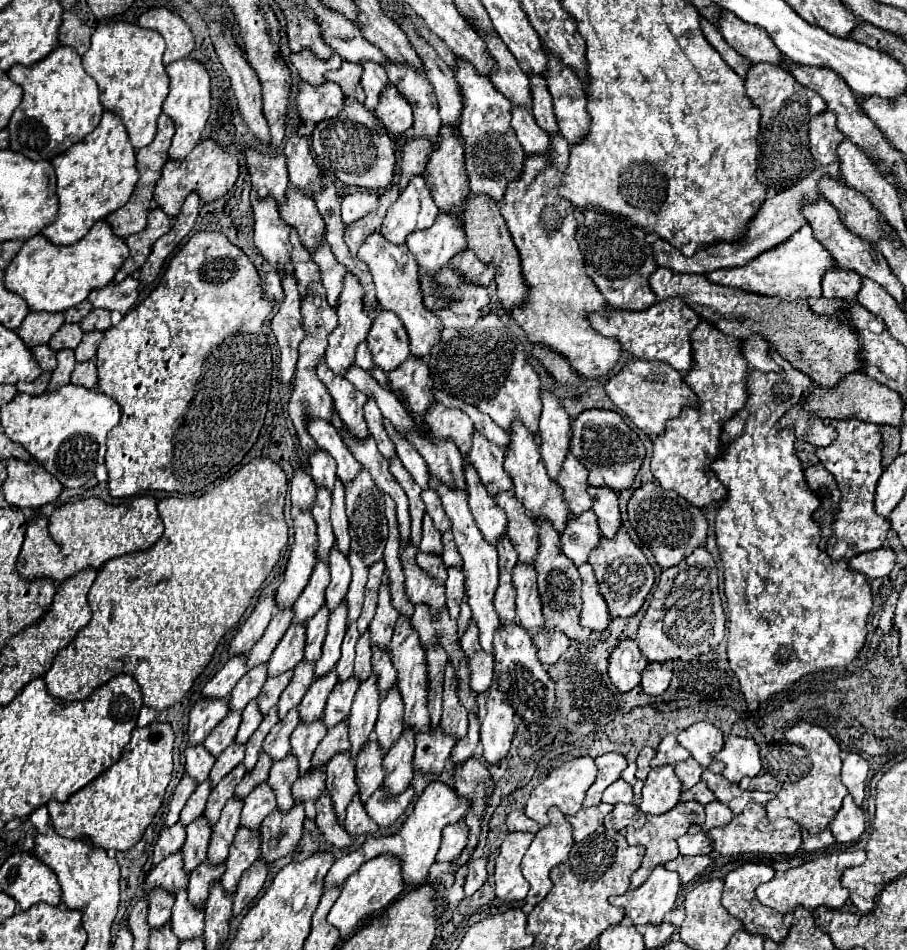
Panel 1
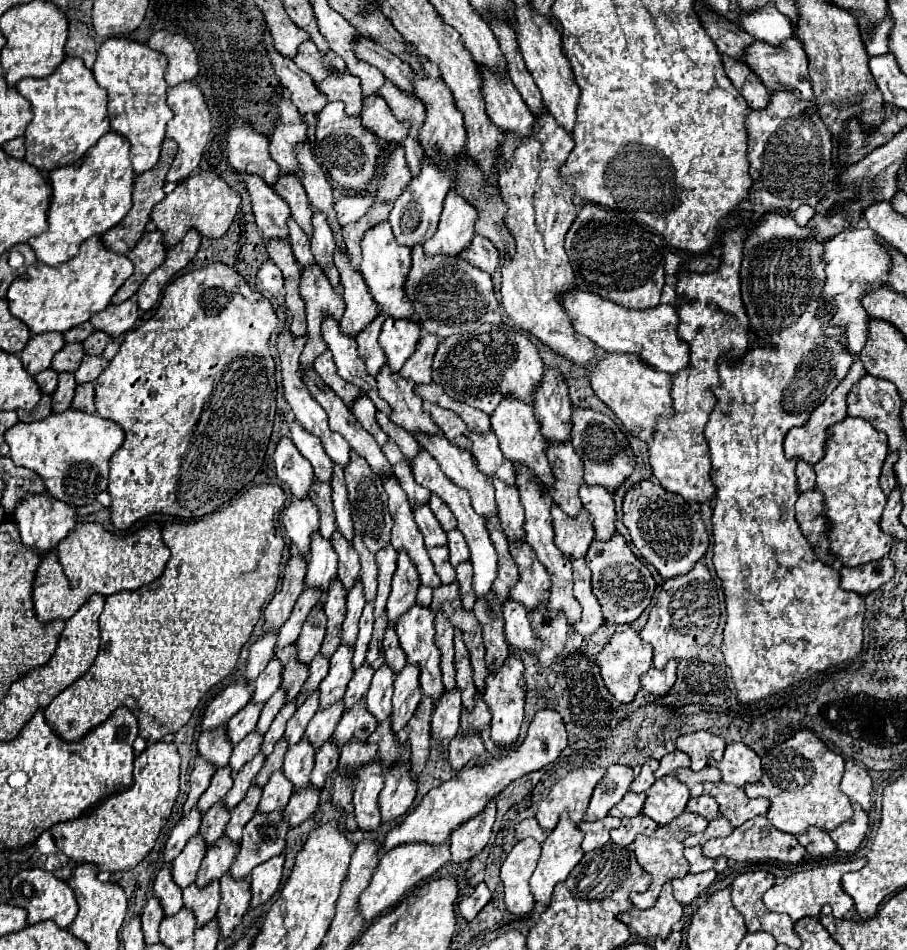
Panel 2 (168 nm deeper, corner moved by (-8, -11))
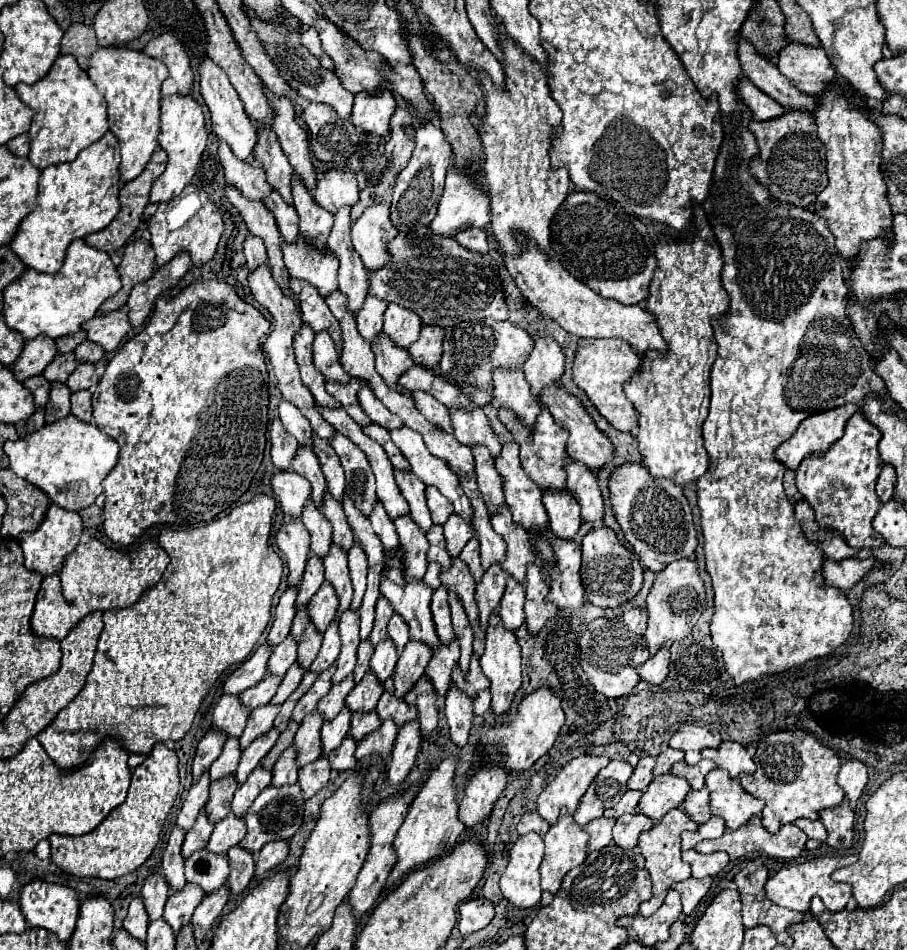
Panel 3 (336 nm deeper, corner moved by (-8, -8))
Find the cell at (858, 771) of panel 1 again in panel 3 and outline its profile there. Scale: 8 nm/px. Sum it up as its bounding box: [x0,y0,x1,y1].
[837,761,867,809]

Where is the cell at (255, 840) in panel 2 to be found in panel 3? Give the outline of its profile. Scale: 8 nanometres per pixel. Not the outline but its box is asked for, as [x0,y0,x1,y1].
[239,783,305,851]

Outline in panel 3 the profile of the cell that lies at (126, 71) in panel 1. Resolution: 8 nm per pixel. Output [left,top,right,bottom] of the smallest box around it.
[89,47,167,181]

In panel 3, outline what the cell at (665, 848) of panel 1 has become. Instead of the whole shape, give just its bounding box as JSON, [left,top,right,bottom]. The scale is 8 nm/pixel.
[637,809,699,917]

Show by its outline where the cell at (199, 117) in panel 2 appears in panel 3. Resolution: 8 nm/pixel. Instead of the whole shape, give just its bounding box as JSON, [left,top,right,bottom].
[149,95,207,203]

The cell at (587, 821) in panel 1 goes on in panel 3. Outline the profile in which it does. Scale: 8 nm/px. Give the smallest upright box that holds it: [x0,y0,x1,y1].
[583,817,615,851]

